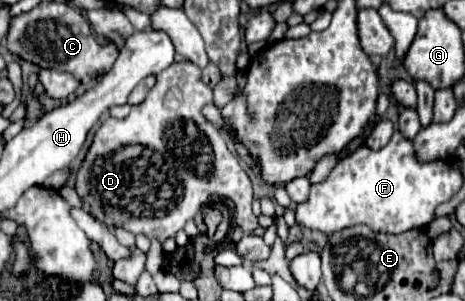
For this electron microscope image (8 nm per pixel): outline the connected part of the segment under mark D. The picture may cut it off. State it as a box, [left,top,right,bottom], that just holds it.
[76,61,258,241]

